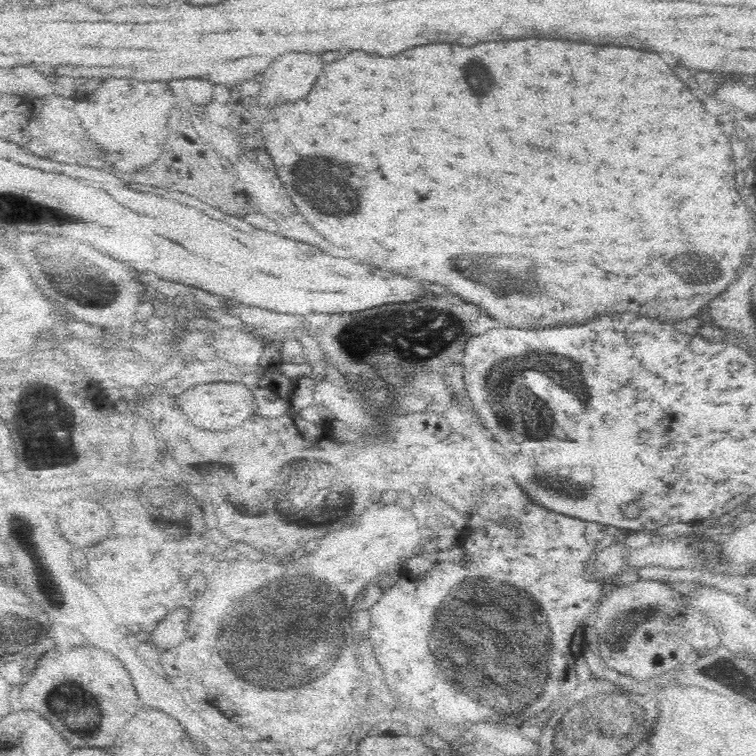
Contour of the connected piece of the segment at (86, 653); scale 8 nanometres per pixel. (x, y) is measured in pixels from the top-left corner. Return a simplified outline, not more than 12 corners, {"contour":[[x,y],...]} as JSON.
{"contour":[[92,645],[50,651],[15,692],[72,748],[111,749],[141,705]]}

